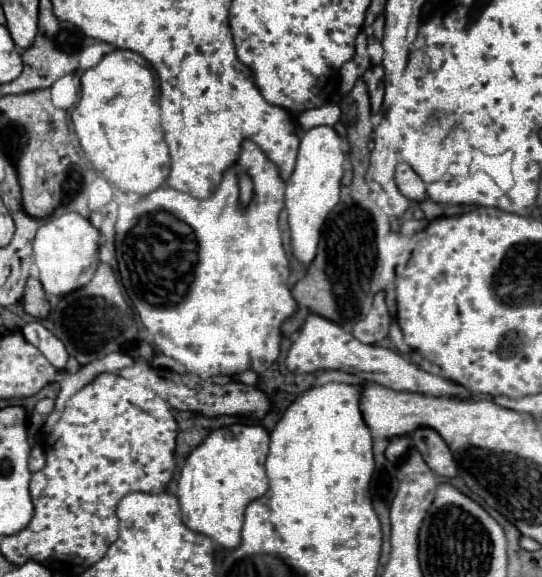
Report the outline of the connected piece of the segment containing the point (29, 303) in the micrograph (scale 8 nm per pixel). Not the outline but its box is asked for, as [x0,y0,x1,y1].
[23,277,49,319]

